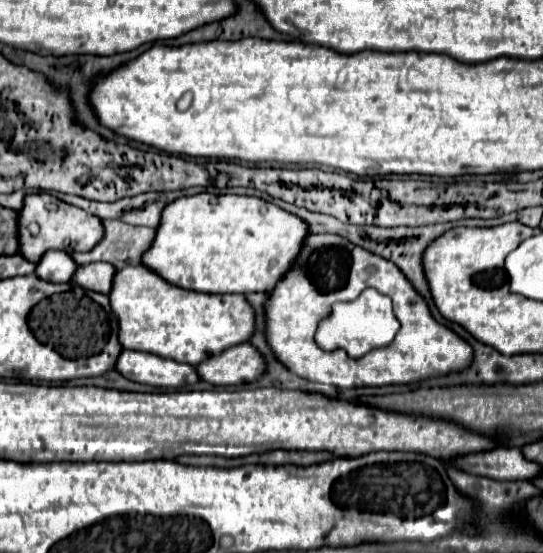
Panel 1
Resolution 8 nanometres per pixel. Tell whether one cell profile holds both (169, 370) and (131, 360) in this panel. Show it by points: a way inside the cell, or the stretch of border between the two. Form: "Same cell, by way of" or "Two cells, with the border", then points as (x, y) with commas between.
Same cell, by way of (154, 365)

